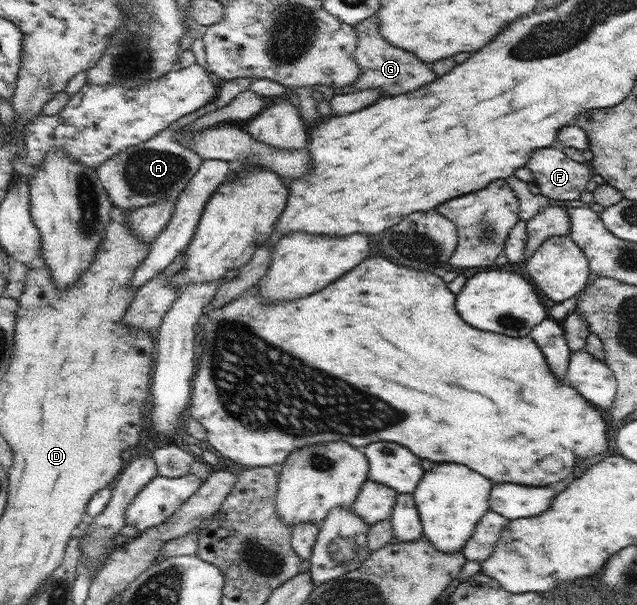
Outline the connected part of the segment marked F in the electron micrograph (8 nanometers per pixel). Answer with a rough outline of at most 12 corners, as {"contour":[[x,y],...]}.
{"contour":[[560,146],[537,149],[526,163],[545,197],[574,200],[593,176]]}

